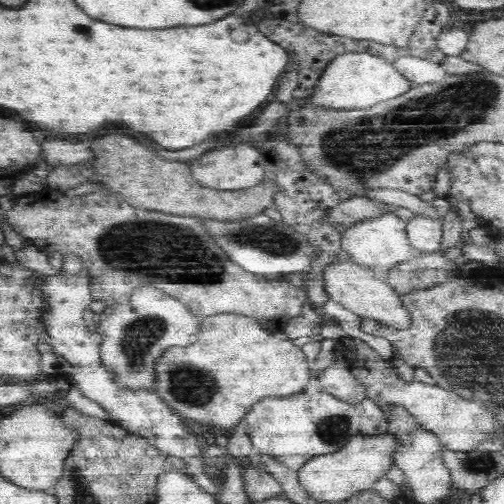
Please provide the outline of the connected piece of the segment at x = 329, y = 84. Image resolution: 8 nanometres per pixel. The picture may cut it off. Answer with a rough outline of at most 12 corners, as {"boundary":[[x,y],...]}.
{"boundary":[[344,52],[309,102],[368,108],[414,84],[378,54]]}

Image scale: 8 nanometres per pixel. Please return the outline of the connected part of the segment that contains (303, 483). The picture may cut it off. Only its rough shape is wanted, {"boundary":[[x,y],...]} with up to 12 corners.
{"boundary":[[390,435],[311,456],[296,483],[317,501],[372,488],[394,464]]}

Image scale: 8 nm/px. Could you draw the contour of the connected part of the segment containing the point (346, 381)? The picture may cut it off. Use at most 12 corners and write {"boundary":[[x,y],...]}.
{"boundary":[[343,362],[316,376],[322,389],[348,402],[367,396]]}

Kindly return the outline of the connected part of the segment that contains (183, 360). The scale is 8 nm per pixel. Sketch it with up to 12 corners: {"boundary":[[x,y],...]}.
{"boundary":[[242,312],[163,351],[152,386],[229,431],[265,397],[308,390],[300,347]]}

